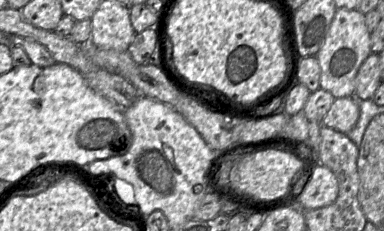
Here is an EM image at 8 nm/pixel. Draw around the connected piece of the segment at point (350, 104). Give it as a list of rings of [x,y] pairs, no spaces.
[[[354,96],[336,98],[321,125],[347,134],[356,125],[359,115],[359,103]]]

